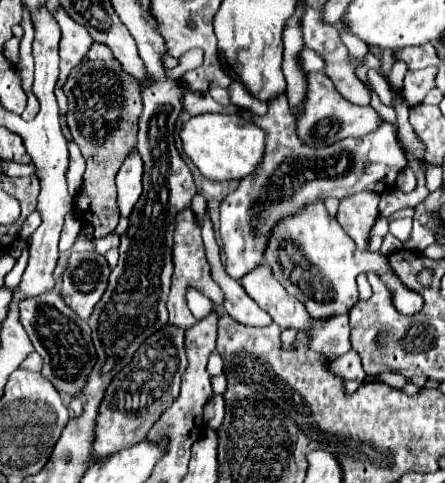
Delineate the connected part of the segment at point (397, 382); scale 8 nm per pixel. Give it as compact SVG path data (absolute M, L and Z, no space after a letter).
M390 371L384 372L377 377L380 382L385 382L386 384L401 389L408 381L404 375L400 373L393 373Z

